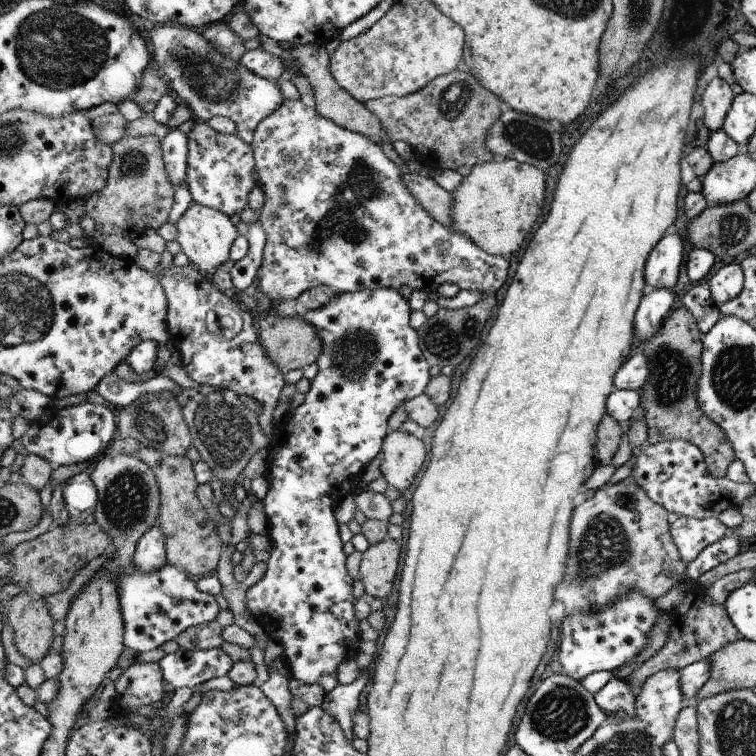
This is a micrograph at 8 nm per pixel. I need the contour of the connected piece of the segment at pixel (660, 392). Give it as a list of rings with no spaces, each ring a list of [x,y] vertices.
[[[680,307],[666,317],[658,332],[648,342],[642,344],[640,350],[647,356],[650,376],[640,390],[646,393],[641,405],[645,408],[648,442],[655,445],[676,439],[688,441],[703,452],[709,475],[724,477],[735,459],[731,442],[715,422],[699,412],[695,397],[701,367],[700,355],[703,351],[700,334],[691,312],[686,307]]]

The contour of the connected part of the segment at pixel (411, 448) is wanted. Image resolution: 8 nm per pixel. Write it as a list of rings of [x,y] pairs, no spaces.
[[[388,430],[383,438],[381,452],[381,474],[388,484],[399,491],[414,484],[426,460],[426,446],[420,440],[420,434]]]

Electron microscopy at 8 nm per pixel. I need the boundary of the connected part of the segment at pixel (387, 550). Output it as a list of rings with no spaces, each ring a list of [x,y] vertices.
[[[386,538],[378,544],[370,545],[368,550],[362,553],[359,573],[366,594],[386,600],[394,586],[400,552],[400,542]]]

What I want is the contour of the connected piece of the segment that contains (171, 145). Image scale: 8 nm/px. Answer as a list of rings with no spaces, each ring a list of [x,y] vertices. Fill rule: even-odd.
[[[174,130],[162,140],[165,169],[175,187],[182,185],[187,180],[188,138],[189,136],[180,130]]]

